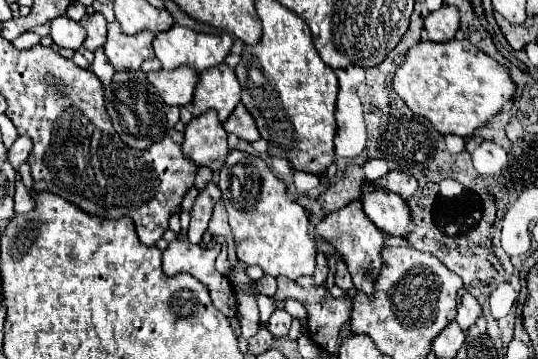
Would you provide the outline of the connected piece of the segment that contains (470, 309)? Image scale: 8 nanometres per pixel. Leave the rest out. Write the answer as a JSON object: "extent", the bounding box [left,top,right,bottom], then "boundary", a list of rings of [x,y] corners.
{"extent":[457,288,481,330],"boundary":[[[461,288],[459,290],[459,300],[457,300],[457,324],[463,330],[469,330],[479,316],[481,316],[479,302],[465,288]]]}

